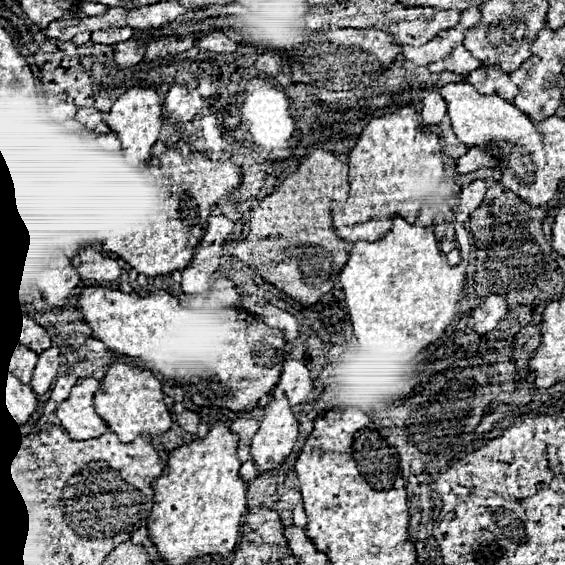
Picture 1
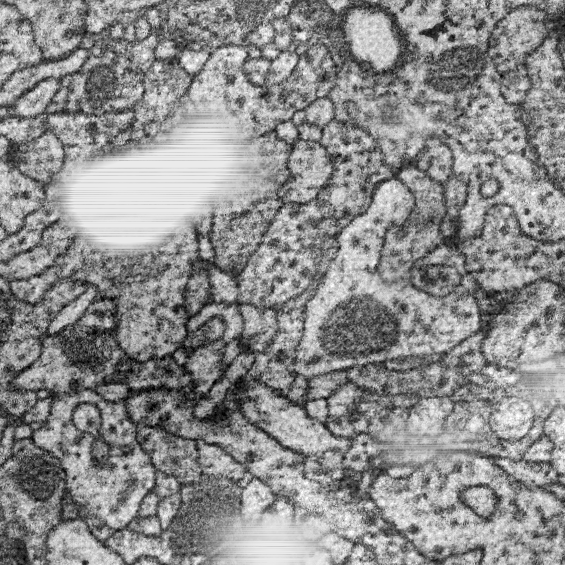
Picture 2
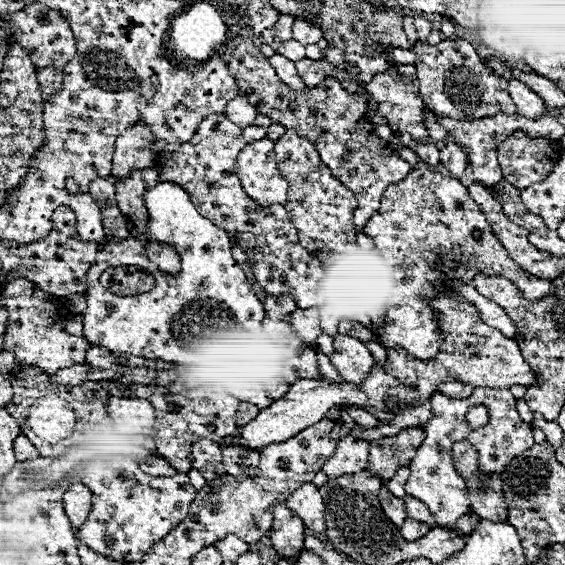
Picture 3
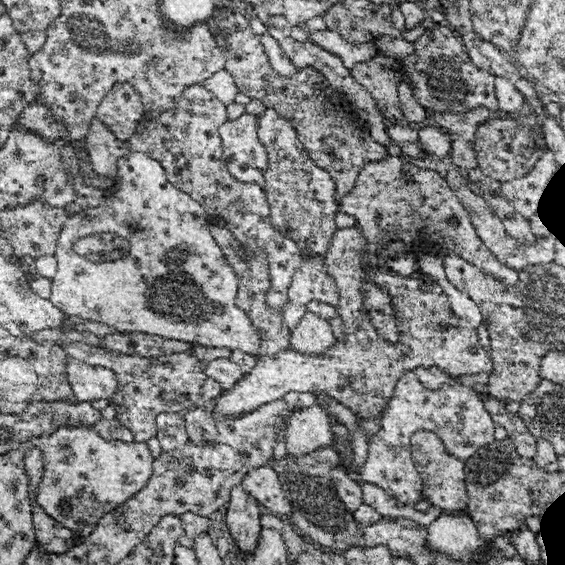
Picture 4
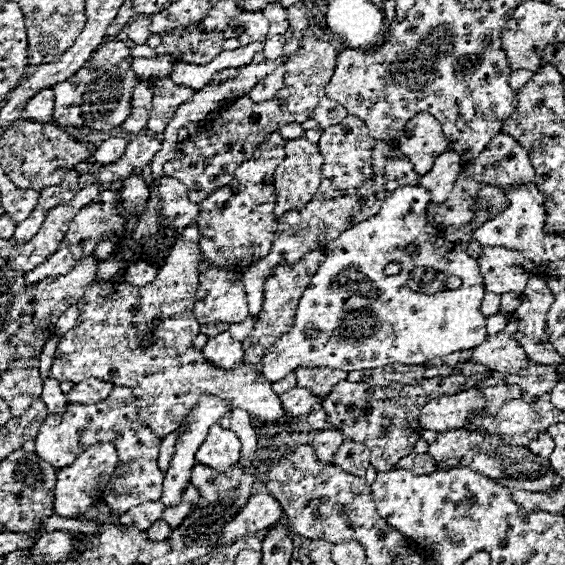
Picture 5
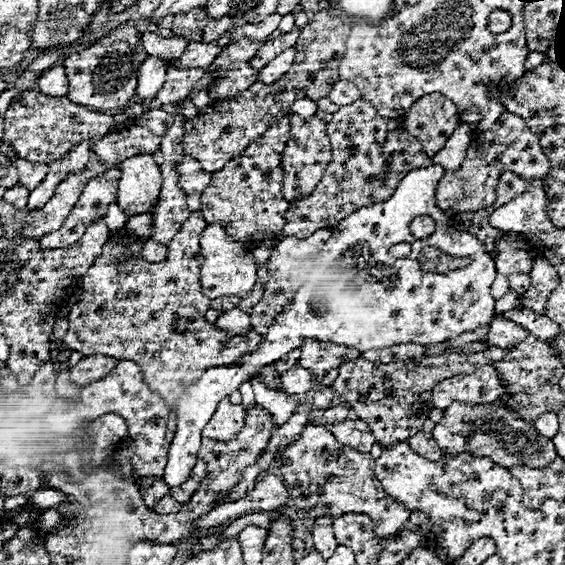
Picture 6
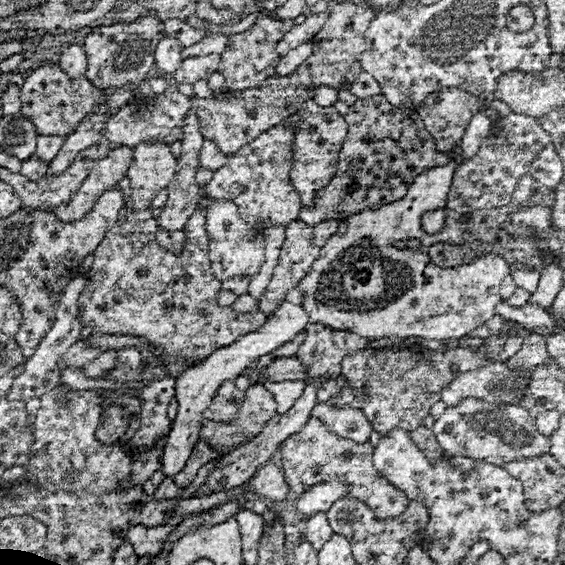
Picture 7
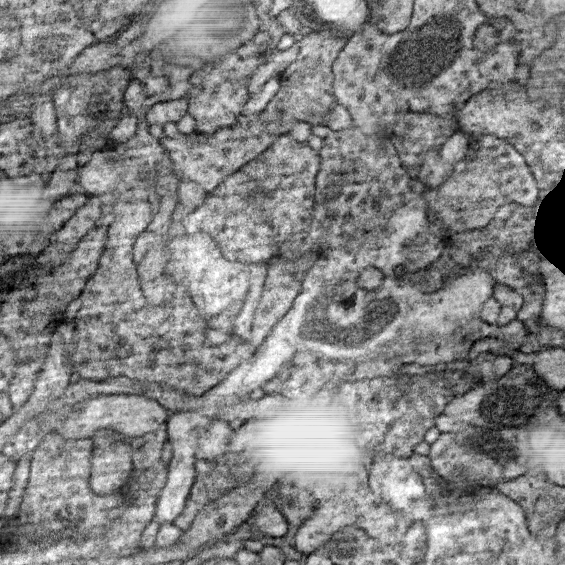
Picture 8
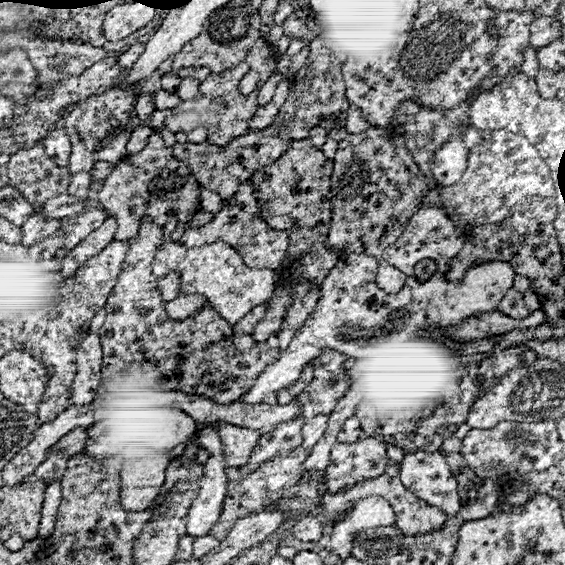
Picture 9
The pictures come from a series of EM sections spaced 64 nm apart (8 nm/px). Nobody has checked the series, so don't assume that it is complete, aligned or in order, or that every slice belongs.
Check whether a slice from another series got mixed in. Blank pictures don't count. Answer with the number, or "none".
1

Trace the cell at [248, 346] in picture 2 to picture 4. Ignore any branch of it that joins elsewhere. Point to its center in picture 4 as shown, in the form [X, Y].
[277, 299]

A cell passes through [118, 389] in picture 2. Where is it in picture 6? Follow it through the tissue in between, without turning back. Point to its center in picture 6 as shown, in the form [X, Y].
[95, 368]

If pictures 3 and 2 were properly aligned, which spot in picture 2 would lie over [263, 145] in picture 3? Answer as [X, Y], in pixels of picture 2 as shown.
[301, 145]

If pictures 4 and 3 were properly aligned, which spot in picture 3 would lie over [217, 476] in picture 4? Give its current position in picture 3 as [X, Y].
[259, 501]

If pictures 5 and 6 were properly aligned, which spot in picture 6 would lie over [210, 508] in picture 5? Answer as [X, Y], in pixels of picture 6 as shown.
[215, 484]

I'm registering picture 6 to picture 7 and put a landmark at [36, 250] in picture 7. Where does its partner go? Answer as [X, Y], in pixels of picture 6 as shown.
[27, 276]

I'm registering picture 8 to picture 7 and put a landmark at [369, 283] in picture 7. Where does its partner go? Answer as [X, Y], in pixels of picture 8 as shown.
[353, 314]

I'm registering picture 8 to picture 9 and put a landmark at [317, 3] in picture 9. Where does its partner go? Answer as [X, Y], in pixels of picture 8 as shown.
[311, 0]

